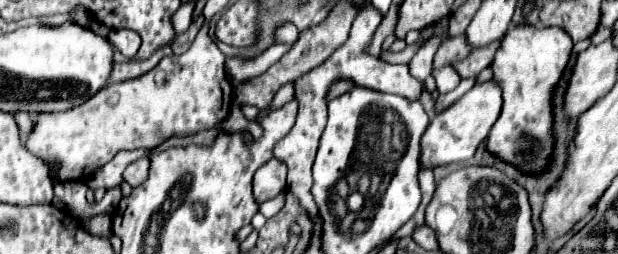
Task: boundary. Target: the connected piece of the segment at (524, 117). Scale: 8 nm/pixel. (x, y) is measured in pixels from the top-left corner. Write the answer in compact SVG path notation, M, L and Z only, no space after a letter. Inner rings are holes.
M524 27L524 29L508 29L502 39L500 49L496 51L492 69L494 81L502 85L502 113L492 127L492 133L486 139L486 149L496 155L500 161L508 163L516 157L516 145L520 145L520 137L552 137L554 133L554 89L562 79L562 73L570 61L572 39L560 27Z

